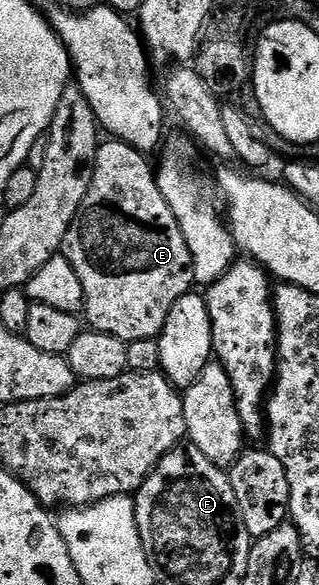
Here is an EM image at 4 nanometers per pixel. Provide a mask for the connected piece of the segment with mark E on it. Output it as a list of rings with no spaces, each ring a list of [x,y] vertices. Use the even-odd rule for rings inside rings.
[[[105,140],[97,147],[97,159],[93,165],[93,175],[91,176],[91,188],[71,224],[71,228],[65,237],[63,253],[66,260],[75,268],[79,280],[83,280],[83,292],[85,293],[85,308],[83,318],[92,329],[103,332],[107,336],[115,336],[119,340],[131,343],[135,340],[147,340],[148,338],[158,339],[163,332],[163,324],[167,324],[167,316],[171,316],[171,308],[175,308],[175,300],[179,300],[183,295],[190,293],[194,289],[193,281],[193,257],[187,248],[187,240],[183,240],[183,228],[171,212],[171,204],[163,196],[163,192],[157,183],[155,170],[149,167],[149,162],[142,151],[137,150],[131,144],[120,140]]]

